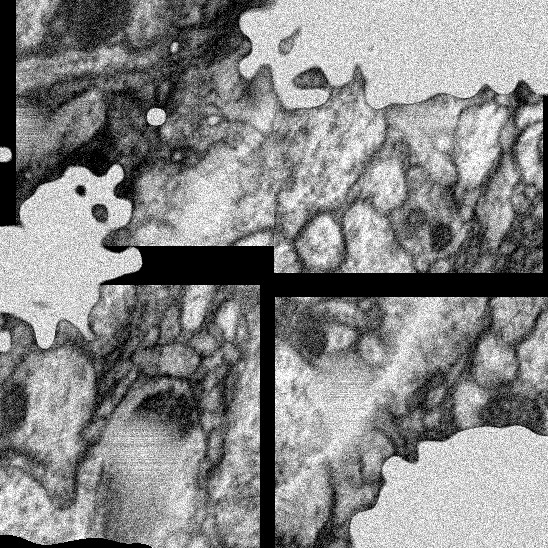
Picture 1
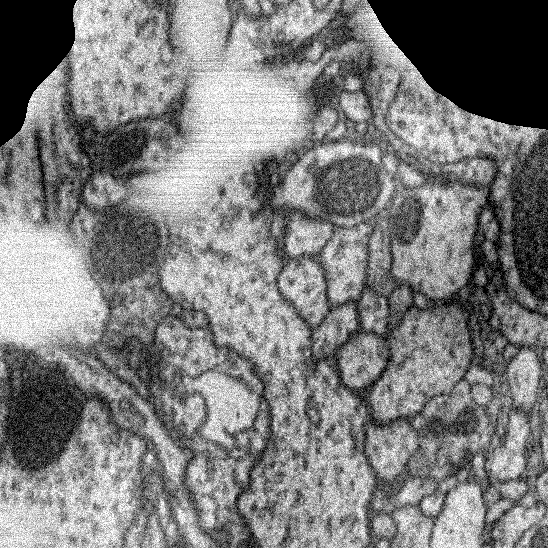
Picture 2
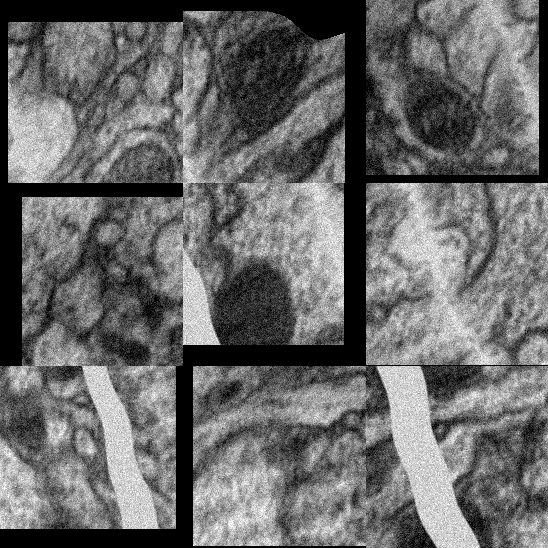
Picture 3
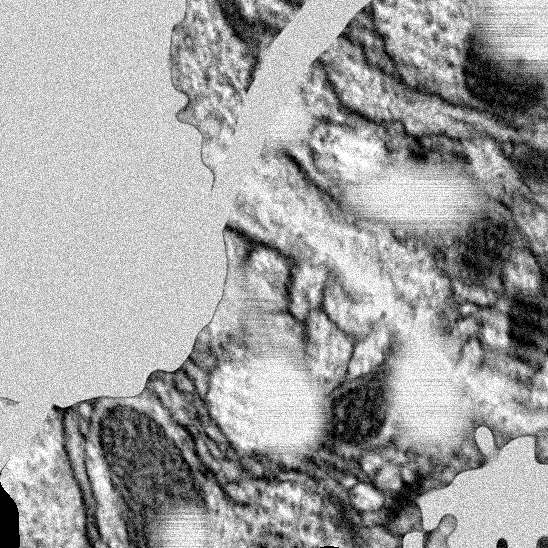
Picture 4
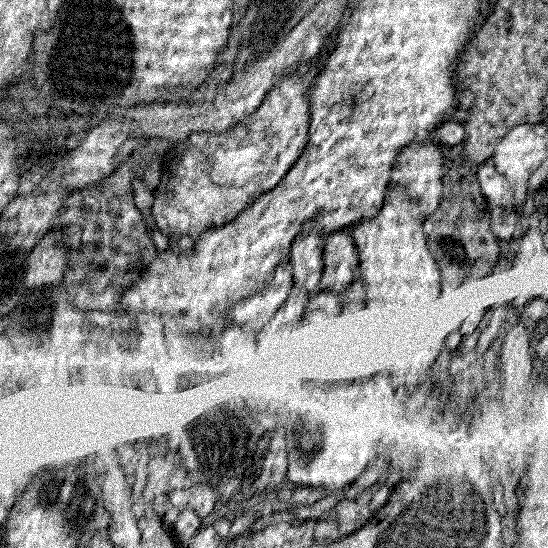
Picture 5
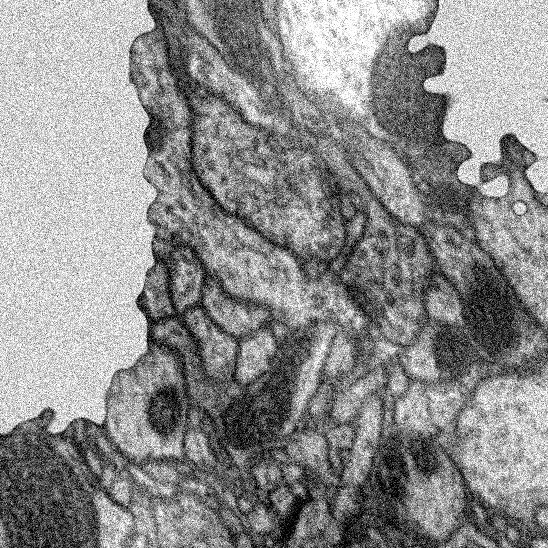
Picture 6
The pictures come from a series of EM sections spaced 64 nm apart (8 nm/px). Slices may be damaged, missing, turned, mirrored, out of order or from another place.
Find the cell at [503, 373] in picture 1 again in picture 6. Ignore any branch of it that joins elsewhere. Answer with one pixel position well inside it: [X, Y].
[255, 351]

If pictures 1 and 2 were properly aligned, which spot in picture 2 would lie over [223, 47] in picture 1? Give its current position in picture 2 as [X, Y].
[177, 434]

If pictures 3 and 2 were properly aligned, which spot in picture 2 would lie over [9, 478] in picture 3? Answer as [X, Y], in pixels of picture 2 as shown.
[130, 95]

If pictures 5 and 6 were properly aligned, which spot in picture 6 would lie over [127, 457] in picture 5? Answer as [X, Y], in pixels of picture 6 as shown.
[347, 433]

